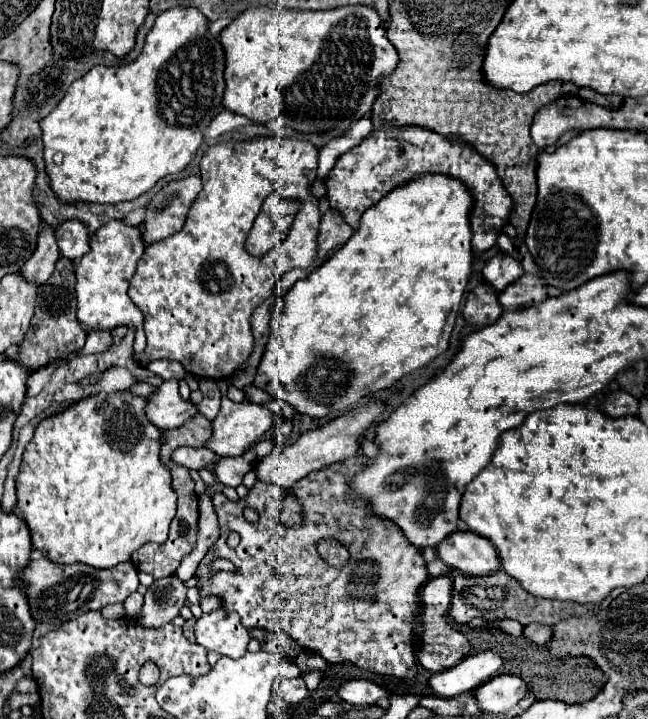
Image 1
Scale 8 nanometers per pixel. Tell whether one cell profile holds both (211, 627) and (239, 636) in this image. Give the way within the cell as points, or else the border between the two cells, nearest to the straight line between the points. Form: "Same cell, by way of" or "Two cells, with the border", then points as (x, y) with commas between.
Same cell, by way of (211, 632), (232, 640)

